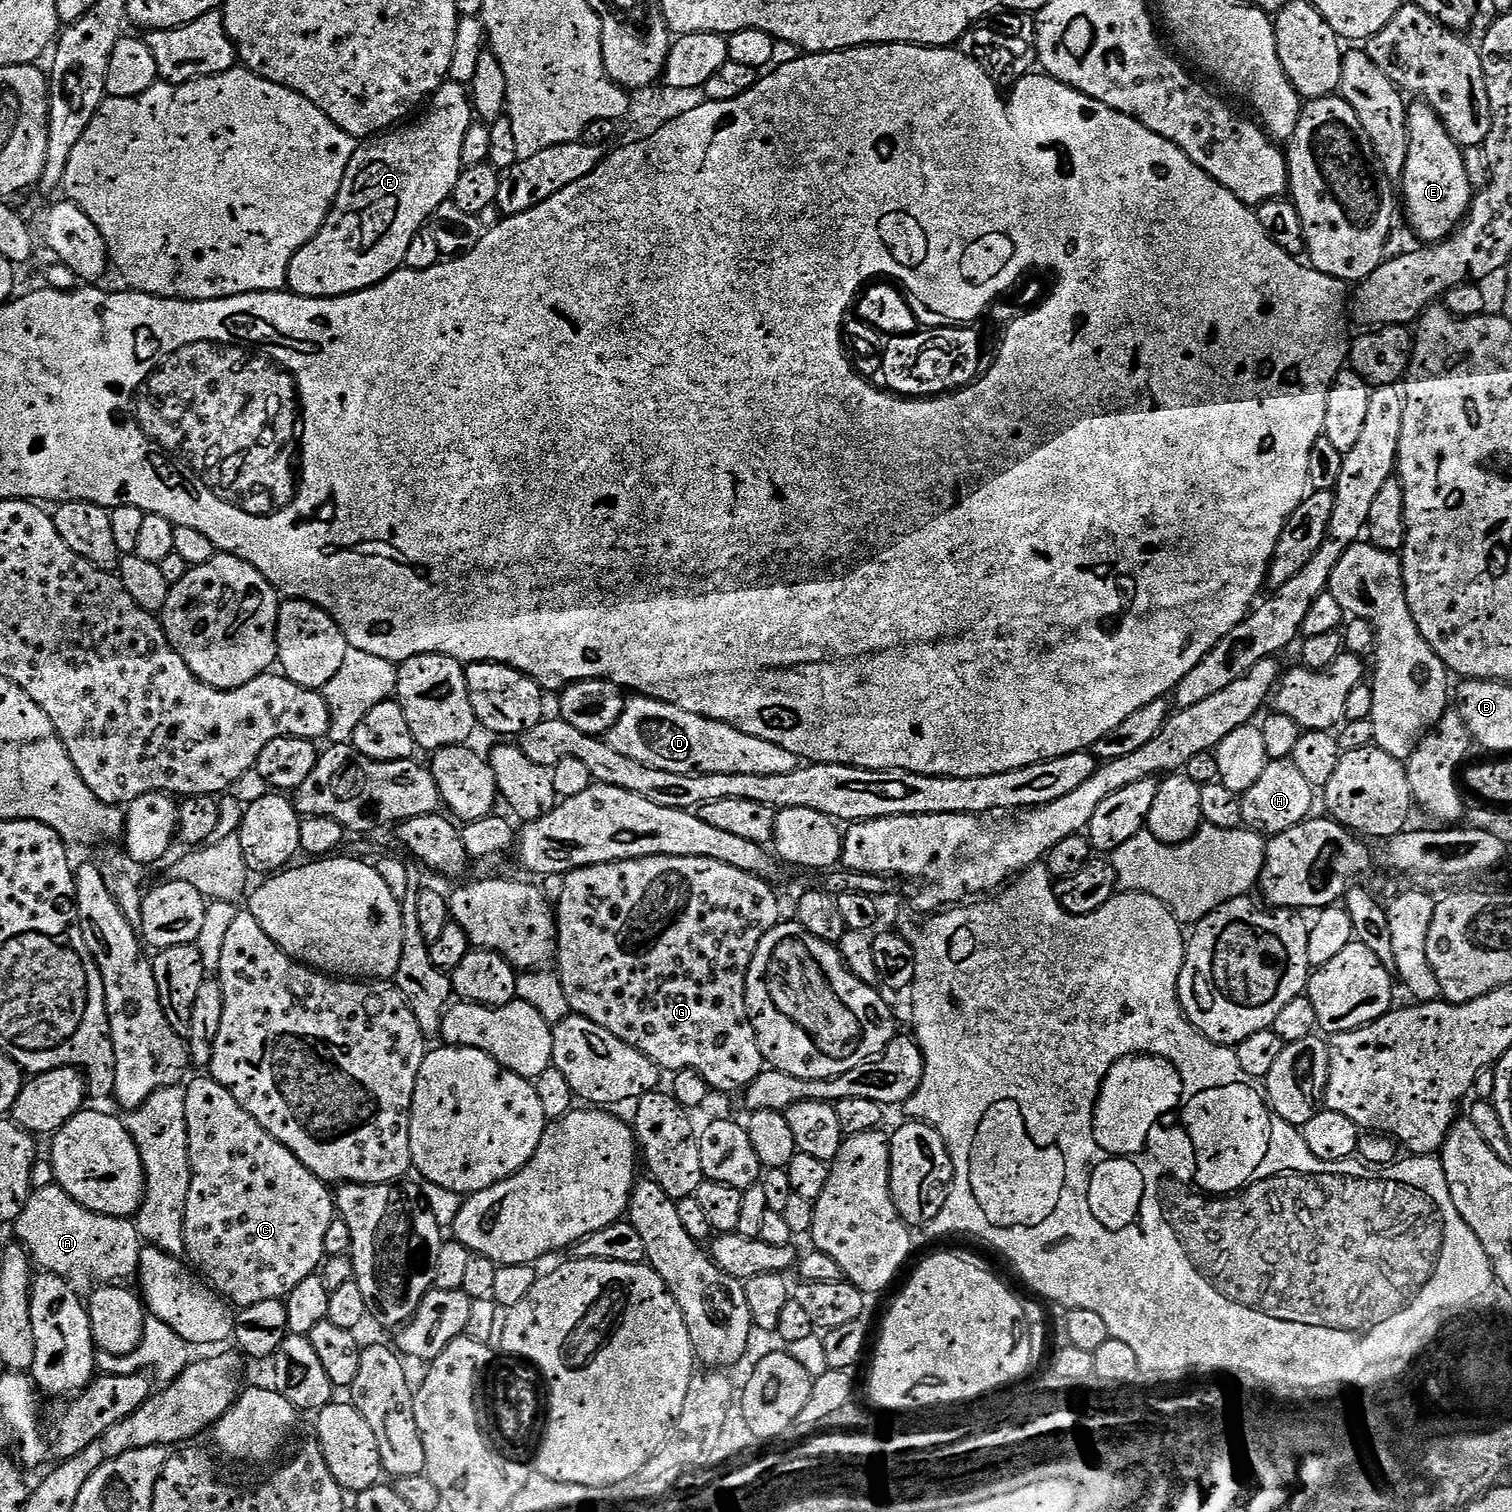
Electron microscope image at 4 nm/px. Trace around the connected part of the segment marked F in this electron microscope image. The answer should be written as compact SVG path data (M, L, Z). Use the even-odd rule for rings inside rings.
M445 82L436 91L435 96L431 97L427 108L428 113L421 120L413 119L407 126L397 127L387 134L380 134L375 138L369 139L365 143L368 144L365 148L364 145L357 147L356 152L350 158L350 166L346 166L346 174L342 178L342 186L338 190L332 209L329 210L327 218L324 219L324 225L320 227L320 232L310 242L306 242L306 246L299 248L290 262L287 287L295 292L297 296L349 296L351 292L361 292L363 288L372 288L374 285L380 284L392 272L400 271L406 254L410 250L410 242L414 242L414 234L421 231L431 221L434 210L438 210L438 206L442 206L452 198L452 191L464 168L462 144L466 141L466 132L470 130L474 121L469 89L462 84Z

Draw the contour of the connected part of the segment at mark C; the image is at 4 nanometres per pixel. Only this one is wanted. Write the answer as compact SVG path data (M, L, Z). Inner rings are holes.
M200 1074L197 1080L191 1080L184 1088L188 1157L192 1171L185 1206L187 1263L237 1309L267 1300L283 1301L306 1278L317 1275L326 1260L326 1230L338 1216L333 1193L329 1185L306 1170L282 1142L262 1130L262 1126L238 1106L234 1094L230 1094L226 1086L208 1074Z

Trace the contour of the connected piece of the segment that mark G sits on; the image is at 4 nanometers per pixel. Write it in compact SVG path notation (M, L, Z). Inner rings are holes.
M651 856L650 858L619 860L618 862L610 862L609 864L595 864L594 866L586 866L585 868L575 868L572 872L565 875L562 898L554 908L556 914L556 954L554 957L554 968L558 973L562 990L565 991L566 1000L569 1002L571 1011L577 1016L584 1016L590 1022L602 1026L602 1030L610 1030L610 1034L614 1034L614 1038L618 1038L622 1042L634 1046L642 1054L646 1054L646 1058L653 1060L665 1073L675 1074L680 1071L686 1071L689 1068L690 1070L697 1071L698 1074L702 1076L706 1083L708 1083L709 1089L716 1091L717 1088L720 1092L738 1091L737 1093L747 1089L748 1085L754 1082L754 1078L758 1078L760 1073L765 1071L766 1068L764 1055L761 1054L760 1047L756 1041L756 1031L752 1025L752 1019L748 1016L746 982L748 981L748 967L754 958L754 954L758 950L758 946L762 942L762 938L774 927L774 925L781 923L782 920L782 916L780 916L780 900L776 897L776 892L772 888L775 887L760 876L746 874L742 870L734 870L734 866L726 866L722 862L714 862L710 858L674 858L673 860L670 860L666 856Z

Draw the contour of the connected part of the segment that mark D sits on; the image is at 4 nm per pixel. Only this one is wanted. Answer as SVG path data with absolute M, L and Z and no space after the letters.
M633 695L625 699L622 718L608 731L608 744L618 750L618 754L626 754L626 758L634 758L634 762L642 762L646 766L654 766L654 770L670 770L670 774L790 774L798 767L798 758L790 754L790 750L782 750L782 746L774 746L774 742L766 742L766 738L754 738L750 734L742 734L729 724L711 720L698 714L690 714L673 704L661 700L653 700L651 696Z

